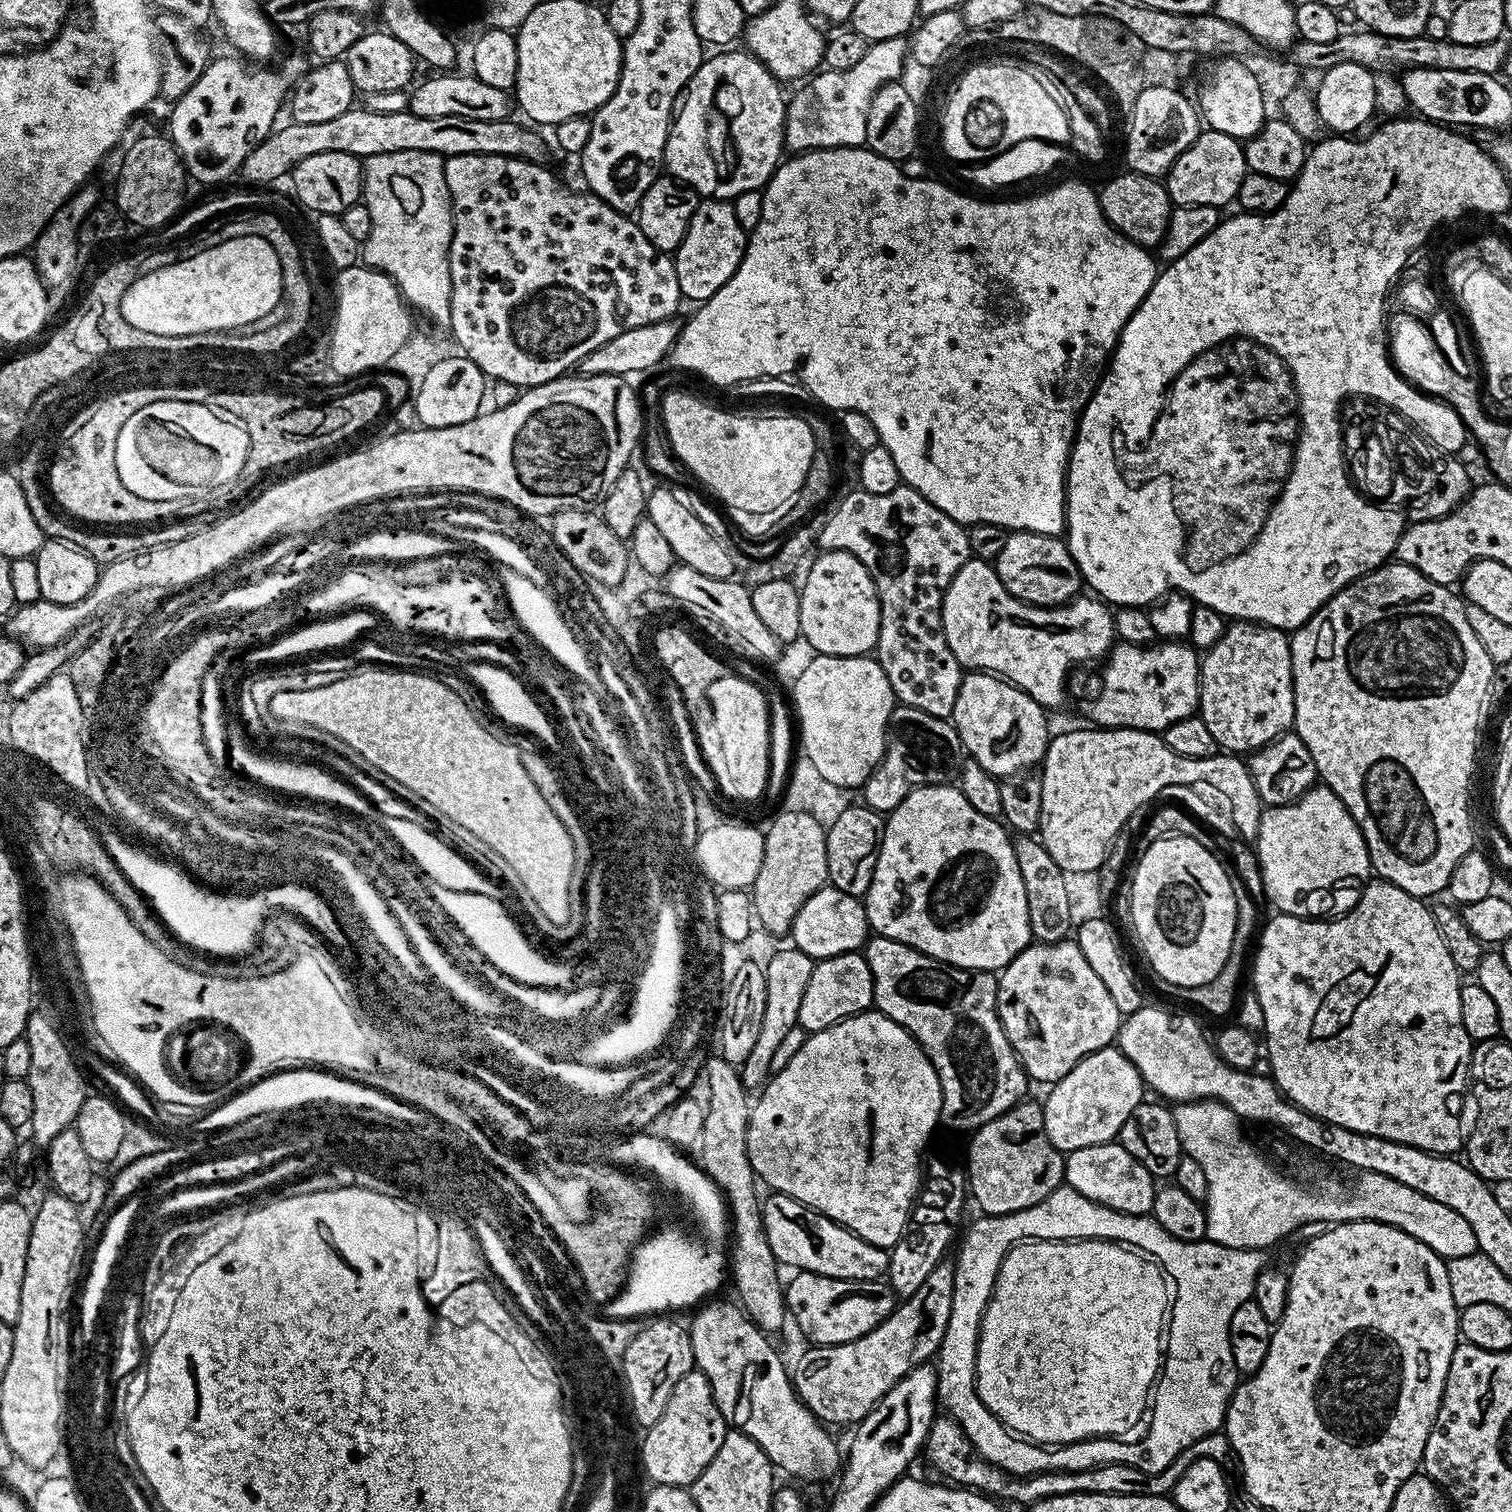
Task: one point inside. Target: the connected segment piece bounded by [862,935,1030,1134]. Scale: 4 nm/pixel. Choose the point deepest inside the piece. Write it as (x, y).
(951, 1012)

